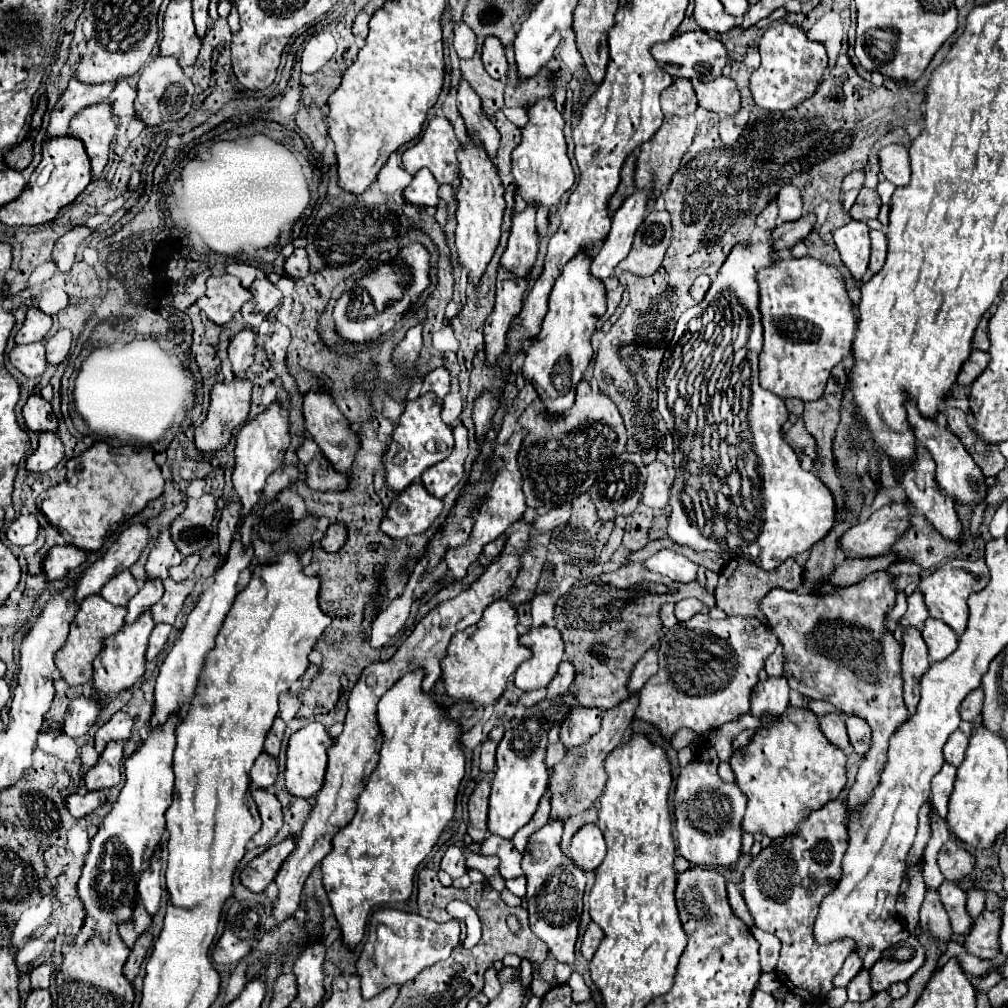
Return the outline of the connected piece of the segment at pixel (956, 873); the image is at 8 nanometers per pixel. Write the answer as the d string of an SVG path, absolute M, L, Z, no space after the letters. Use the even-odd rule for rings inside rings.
M948 839L940 849L938 867L948 881L960 881L974 869L974 855L964 851L954 839Z

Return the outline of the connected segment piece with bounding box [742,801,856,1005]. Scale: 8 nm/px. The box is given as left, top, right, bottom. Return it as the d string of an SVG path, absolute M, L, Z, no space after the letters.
M830 801L824 807L820 807L818 811L812 811L810 817L798 825L798 831L794 831L794 835L786 835L786 839L772 841L756 857L752 857L748 867L744 869L744 877L742 877L742 895L744 895L744 901L756 921L756 927L776 935L782 943L778 965L776 965L776 973L778 973L780 981L786 985L786 989L790 993L798 995L808 1005L824 1003L828 991L834 987L832 979L840 971L844 959L852 951L856 951L854 939L844 939L844 941L828 943L828 945L820 945L814 939L814 919L818 915L820 903L830 891L834 891L834 887L838 885L838 879L840 879L840 871L842 871L840 863L842 863L842 857L844 857L844 851L848 845L844 817L846 817L846 805L840 801Z

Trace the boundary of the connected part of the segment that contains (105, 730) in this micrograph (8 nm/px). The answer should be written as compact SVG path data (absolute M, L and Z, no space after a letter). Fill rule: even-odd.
M118 711L110 721L106 721L96 731L96 751L100 753L108 741L124 741L132 733L132 717Z

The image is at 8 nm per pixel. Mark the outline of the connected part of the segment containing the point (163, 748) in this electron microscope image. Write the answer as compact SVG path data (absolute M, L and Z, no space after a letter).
M170 715L164 725L152 725L148 729L148 737L140 741L130 757L126 757L126 783L118 795L118 801L104 817L98 833L90 843L86 865L78 881L78 891L86 913L98 923L94 931L102 937L132 917L138 877L146 867L150 867L150 855L160 845L162 833L166 829L164 813L172 803L174 789L172 753L176 745L176 723L178 717Z

